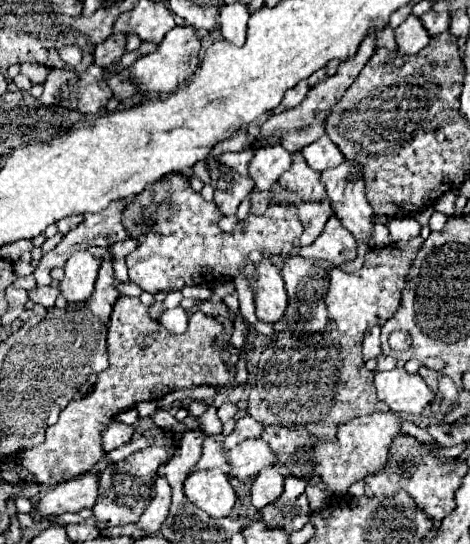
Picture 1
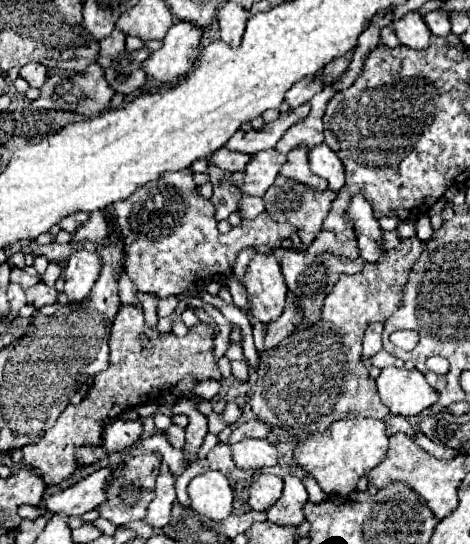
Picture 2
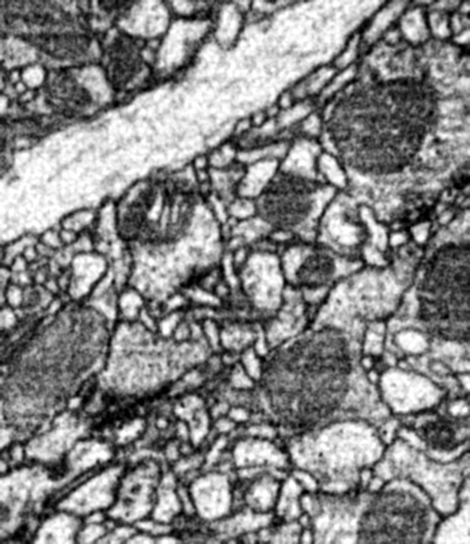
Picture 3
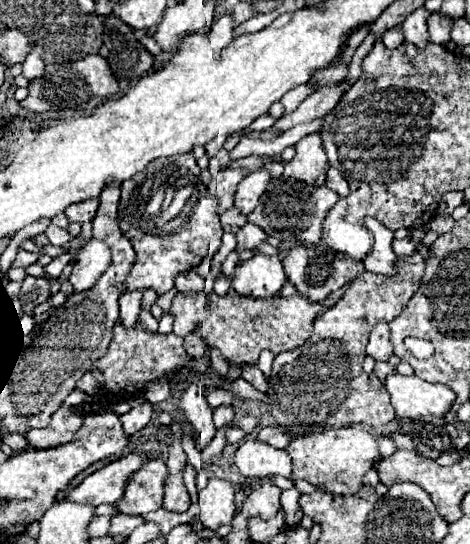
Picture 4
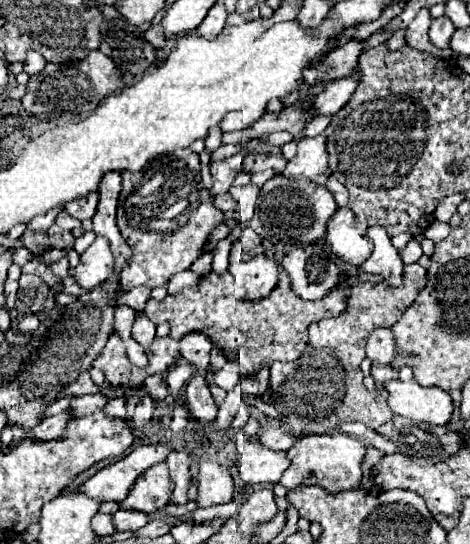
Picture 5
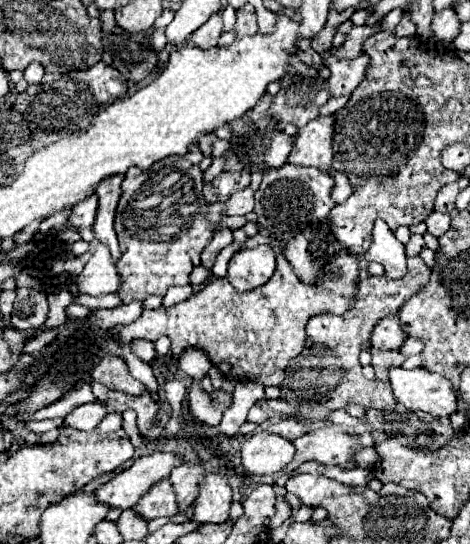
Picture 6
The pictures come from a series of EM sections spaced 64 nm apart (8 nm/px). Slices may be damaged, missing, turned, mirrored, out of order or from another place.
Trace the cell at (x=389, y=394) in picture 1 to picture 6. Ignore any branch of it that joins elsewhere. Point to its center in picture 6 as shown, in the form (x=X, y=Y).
(x=419, y=390)

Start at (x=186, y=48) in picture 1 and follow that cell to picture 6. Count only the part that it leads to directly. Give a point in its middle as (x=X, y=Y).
(x=195, y=11)

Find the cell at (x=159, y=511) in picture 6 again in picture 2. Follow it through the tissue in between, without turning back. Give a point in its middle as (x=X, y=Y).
(x=131, y=487)

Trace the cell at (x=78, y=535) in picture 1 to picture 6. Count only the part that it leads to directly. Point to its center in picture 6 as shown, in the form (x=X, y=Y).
(x=105, y=532)

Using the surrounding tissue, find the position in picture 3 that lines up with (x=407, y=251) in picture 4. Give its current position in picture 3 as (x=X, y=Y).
(x=406, y=246)

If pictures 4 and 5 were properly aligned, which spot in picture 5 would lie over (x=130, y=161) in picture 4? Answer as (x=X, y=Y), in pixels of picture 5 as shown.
(x=131, y=160)

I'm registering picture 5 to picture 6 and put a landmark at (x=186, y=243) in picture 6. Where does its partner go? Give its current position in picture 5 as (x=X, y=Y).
(x=187, y=233)

